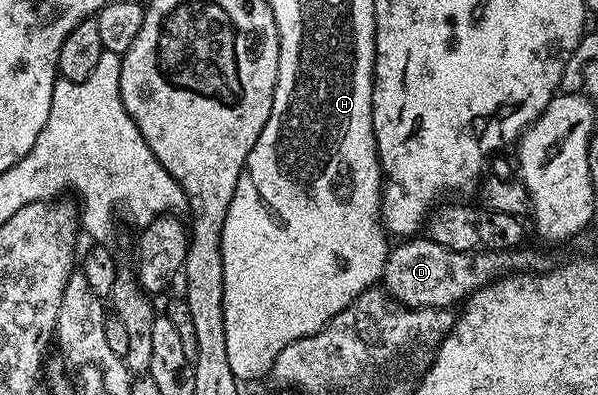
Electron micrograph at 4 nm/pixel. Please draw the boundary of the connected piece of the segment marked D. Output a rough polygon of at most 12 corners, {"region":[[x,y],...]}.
{"region":[[422,235],[387,252],[380,285],[407,309],[450,309],[511,272]]}

